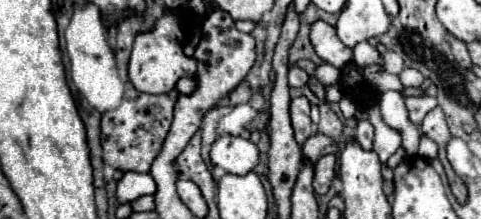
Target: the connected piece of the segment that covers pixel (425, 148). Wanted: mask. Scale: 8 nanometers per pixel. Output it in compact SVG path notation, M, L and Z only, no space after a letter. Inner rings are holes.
M422 137L422 139L420 139L418 155L424 157L424 159L428 159L428 161L430 161L430 159L436 159L436 157L438 157L438 145L436 145L432 139Z

